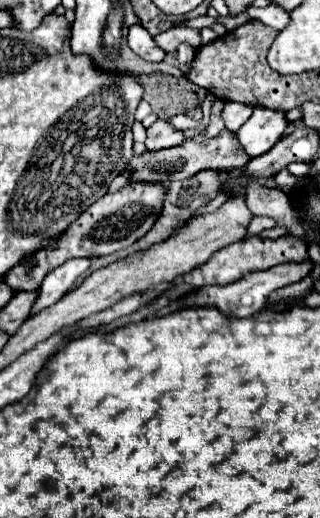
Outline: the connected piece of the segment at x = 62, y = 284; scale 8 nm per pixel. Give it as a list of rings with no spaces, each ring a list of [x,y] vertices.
[[[74,258],[64,262],[62,266],[52,270],[50,274],[46,274],[46,278],[40,286],[40,296],[34,304],[32,314],[42,310],[44,306],[50,306],[50,304],[58,302],[76,284],[76,280],[79,280],[89,269],[89,266],[89,258]]]

